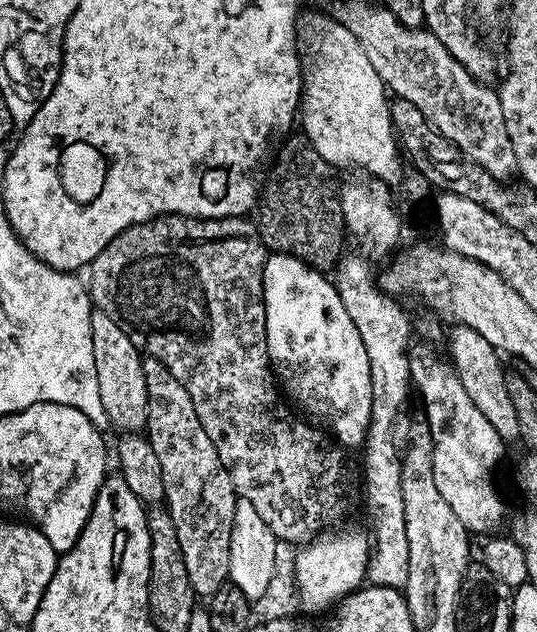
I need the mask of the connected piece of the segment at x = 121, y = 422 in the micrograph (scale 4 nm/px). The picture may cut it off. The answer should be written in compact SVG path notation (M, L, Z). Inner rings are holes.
M94 309L90 313L91 348L95 352L95 376L99 376L99 397L109 417L109 426L118 432L141 432L149 421L147 380L143 376L142 351L131 344L131 336L107 316L107 312Z

